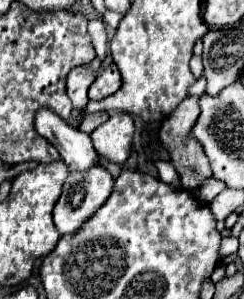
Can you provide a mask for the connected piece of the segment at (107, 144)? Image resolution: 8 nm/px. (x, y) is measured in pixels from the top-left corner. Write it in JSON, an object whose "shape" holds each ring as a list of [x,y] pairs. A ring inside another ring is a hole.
{"shape":[[[113,113],[107,123],[103,123],[91,133],[91,139],[101,157],[105,157],[111,163],[123,165],[129,157],[133,141],[131,115]]]}

